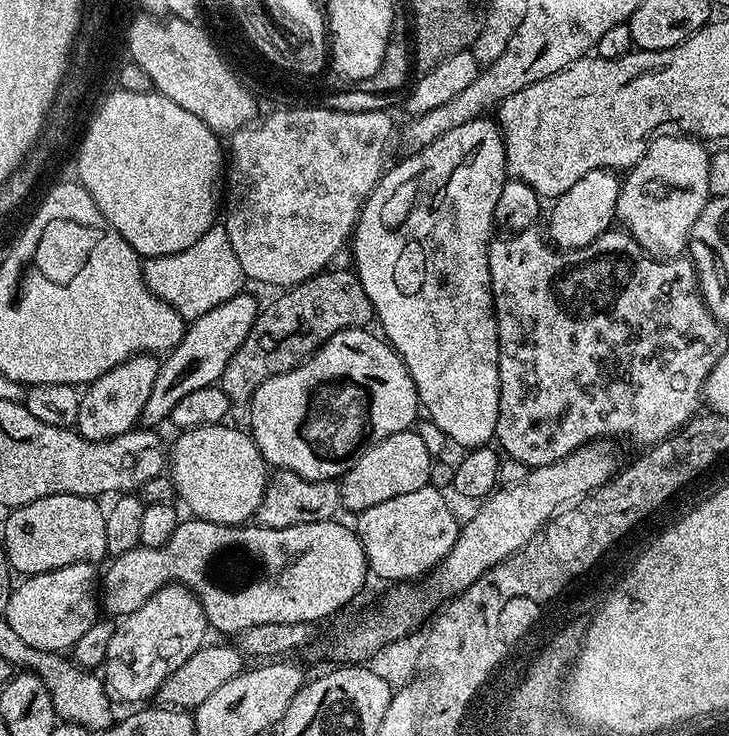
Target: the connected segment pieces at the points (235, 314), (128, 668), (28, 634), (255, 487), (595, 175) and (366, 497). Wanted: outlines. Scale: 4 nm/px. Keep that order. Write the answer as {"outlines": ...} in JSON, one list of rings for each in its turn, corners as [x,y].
{"outlines":[[[[241,290],[234,298],[226,298],[222,306],[214,306],[214,310],[206,310],[185,327],[182,342],[163,357],[158,378],[154,378],[154,390],[150,390],[150,398],[146,398],[146,406],[140,415],[140,424],[144,426],[160,426],[171,417],[174,406],[186,394],[194,390],[202,390],[206,386],[219,381],[222,370],[226,370],[226,362],[234,358],[234,350],[242,346],[246,334],[254,326],[258,315],[258,303],[247,291]]],[[[168,584],[160,587],[130,615],[123,617],[114,627],[110,643],[107,646],[107,657],[102,665],[102,676],[107,694],[114,702],[138,702],[151,699],[162,682],[182,666],[190,655],[196,653],[207,641],[206,634],[210,632],[208,619],[203,606],[195,594],[184,584]]],[[[71,563],[58,570],[25,577],[20,583],[13,589],[7,603],[6,619],[14,634],[35,649],[59,653],[70,650],[99,617],[98,570],[95,565]]],[[[227,423],[211,424],[210,426],[198,426],[197,428],[186,428],[179,433],[180,436],[176,440],[176,445],[170,448],[170,475],[172,477],[172,485],[176,487],[176,494],[179,503],[189,508],[191,515],[198,520],[209,520],[212,524],[230,524],[233,526],[243,525],[245,522],[251,521],[256,515],[258,506],[264,497],[264,491],[270,479],[269,465],[264,463],[264,456],[258,450],[258,446],[253,442],[251,435],[247,431],[244,432],[240,428],[228,428]]],[[[607,168],[592,170],[585,177],[578,178],[566,194],[555,197],[553,204],[556,205],[548,216],[547,239],[560,250],[590,246],[590,242],[613,227],[621,183],[621,177]]],[[[416,430],[390,434],[374,446],[370,446],[352,464],[351,468],[339,477],[340,503],[352,514],[359,514],[386,498],[398,498],[398,494],[410,494],[410,490],[429,487],[432,480],[434,459],[428,453],[428,444]]]]}

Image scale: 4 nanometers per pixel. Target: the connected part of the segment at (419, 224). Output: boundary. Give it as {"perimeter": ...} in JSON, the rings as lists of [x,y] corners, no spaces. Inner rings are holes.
{"perimeter":[[[481,118],[471,120],[462,126],[454,126],[450,134],[442,134],[430,146],[426,146],[421,152],[405,155],[401,164],[396,164],[387,169],[381,175],[375,190],[364,201],[360,209],[360,219],[356,221],[354,235],[350,240],[350,252],[356,259],[354,271],[356,277],[362,282],[362,290],[372,303],[372,311],[375,319],[380,320],[382,335],[397,354],[402,358],[406,370],[416,387],[419,403],[428,411],[430,419],[436,423],[436,428],[444,436],[449,436],[456,444],[461,444],[461,449],[471,450],[483,448],[496,435],[496,423],[498,422],[498,402],[500,401],[500,343],[496,333],[496,309],[492,307],[492,283],[490,282],[490,262],[488,261],[488,248],[494,239],[492,224],[497,223],[496,207],[498,197],[502,195],[502,186],[506,179],[508,163],[504,153],[504,134],[495,119]]]}

